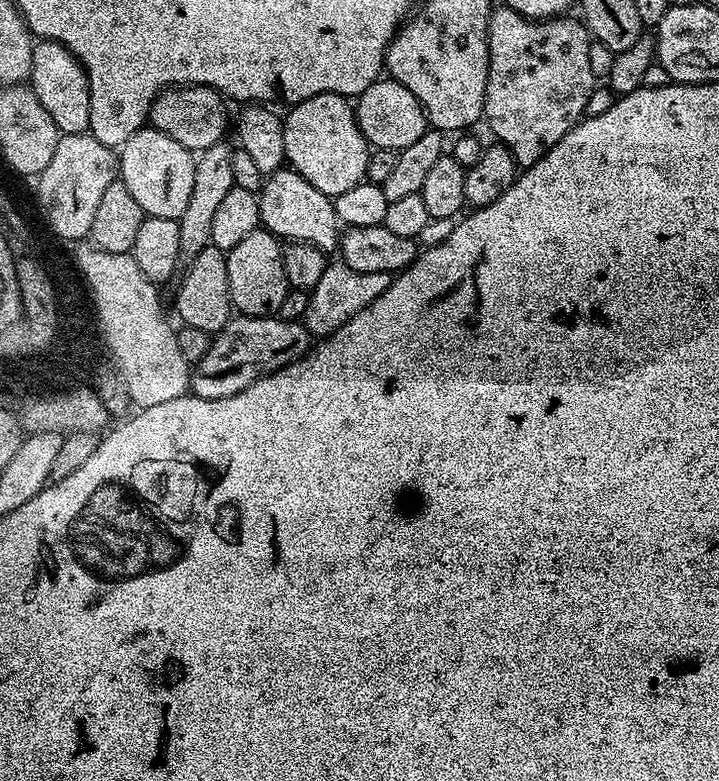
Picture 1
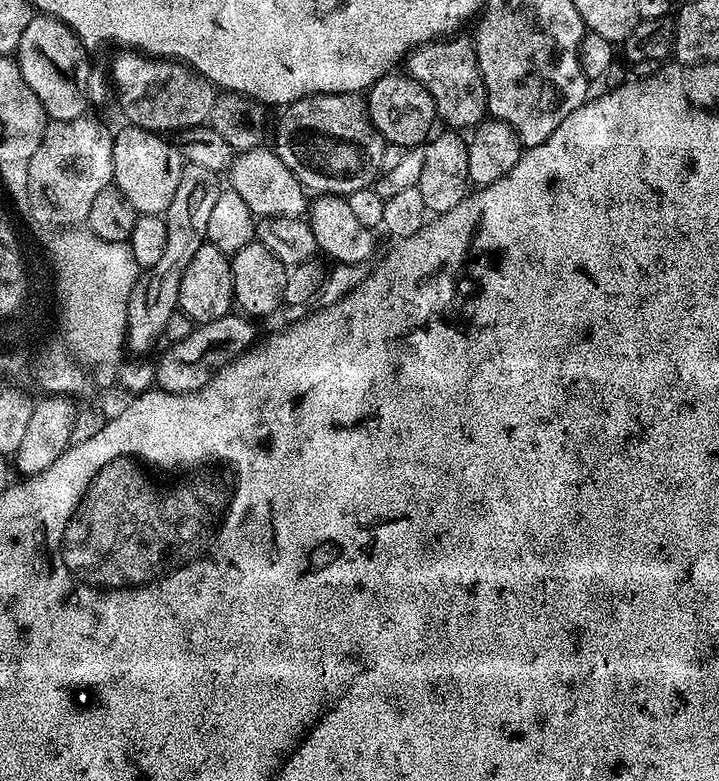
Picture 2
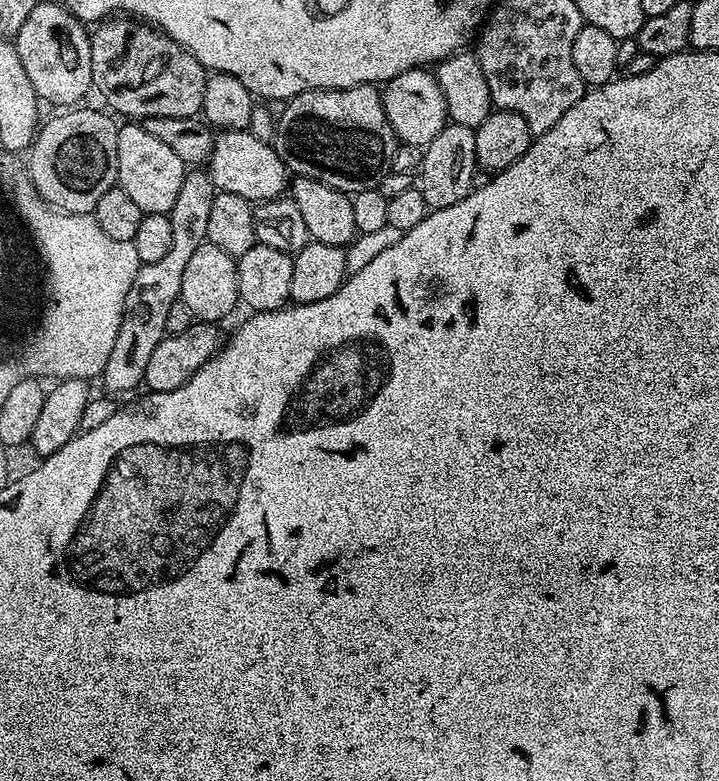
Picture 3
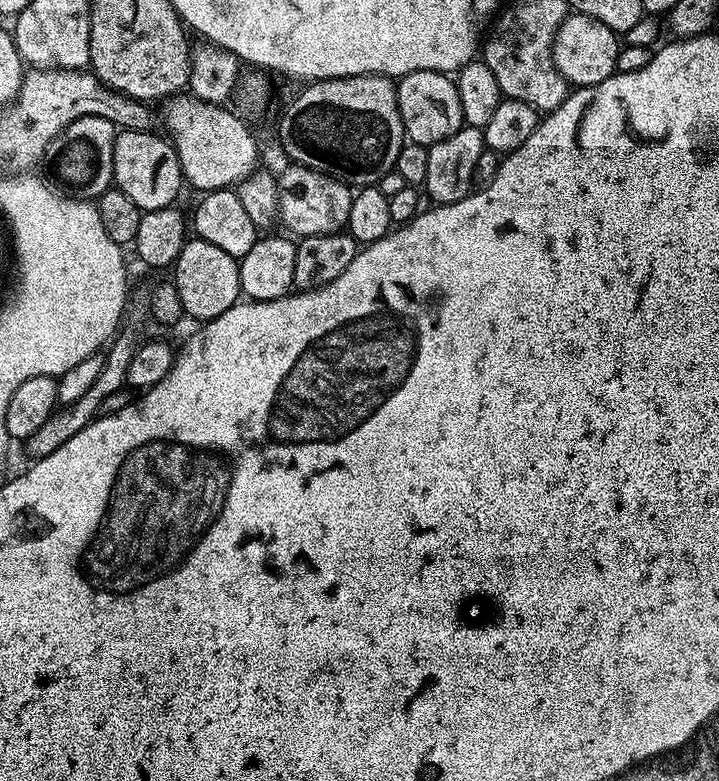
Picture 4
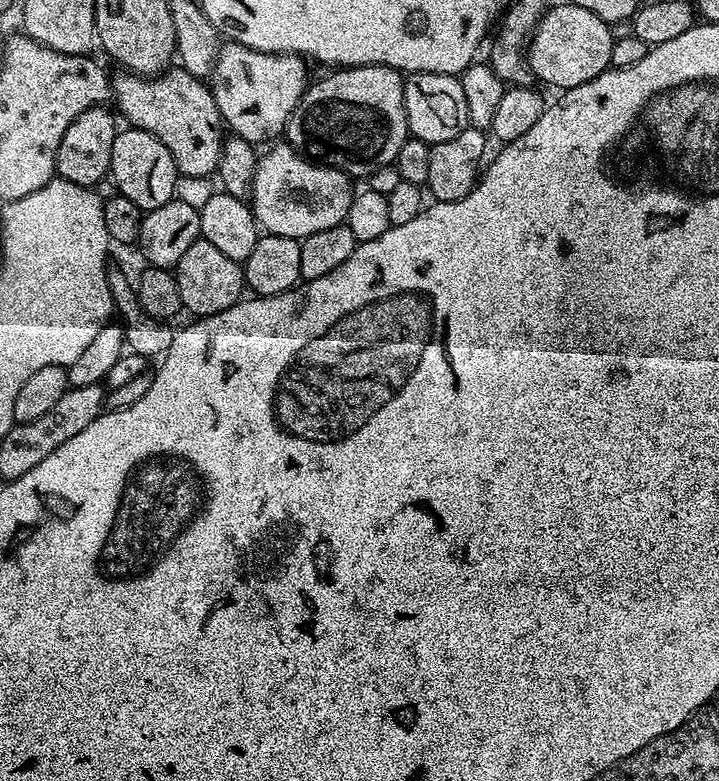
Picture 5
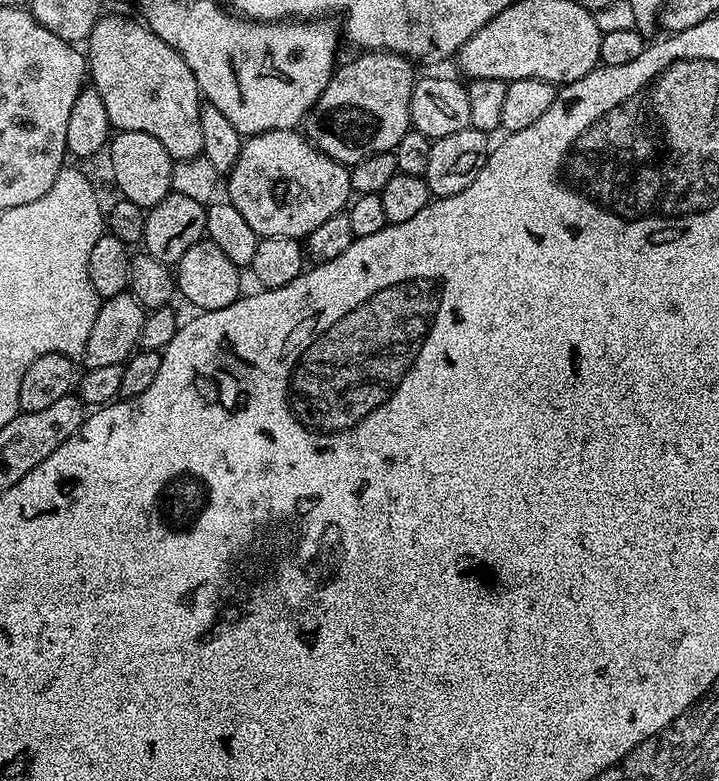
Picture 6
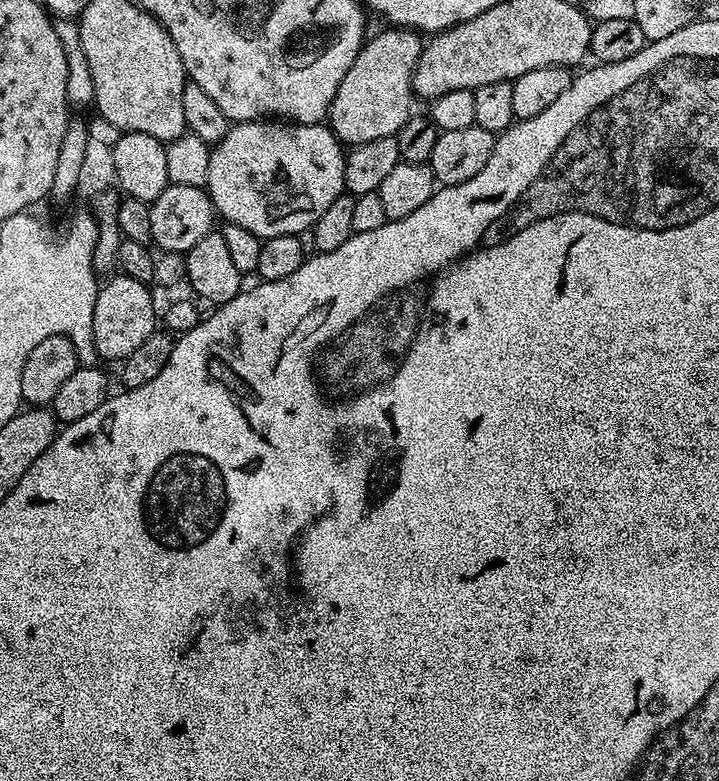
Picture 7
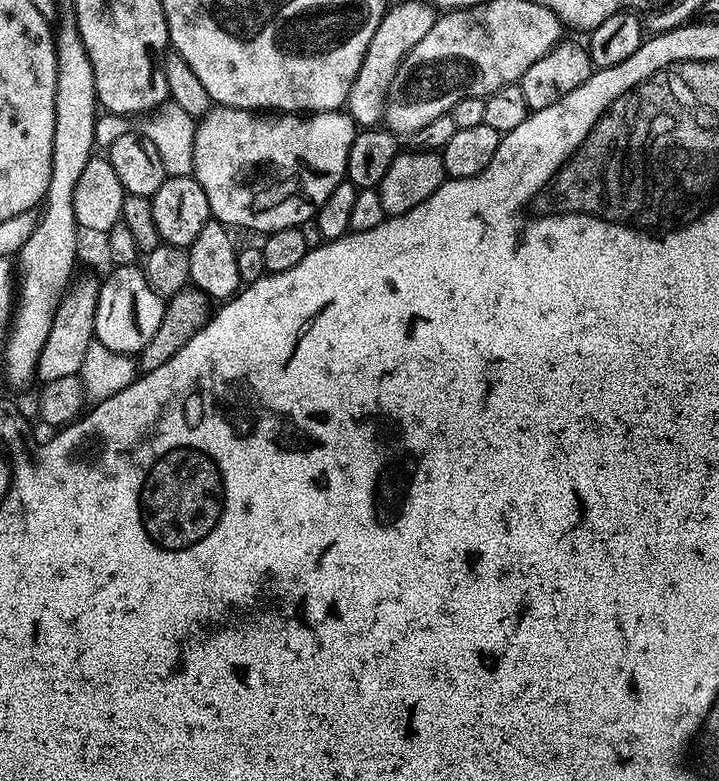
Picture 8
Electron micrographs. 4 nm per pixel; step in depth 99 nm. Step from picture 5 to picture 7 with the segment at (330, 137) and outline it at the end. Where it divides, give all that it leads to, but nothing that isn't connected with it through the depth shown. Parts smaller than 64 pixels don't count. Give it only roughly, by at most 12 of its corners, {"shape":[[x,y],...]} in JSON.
{"shape":[[369,35],[328,108],[341,145],[395,136],[413,115],[425,41]]}

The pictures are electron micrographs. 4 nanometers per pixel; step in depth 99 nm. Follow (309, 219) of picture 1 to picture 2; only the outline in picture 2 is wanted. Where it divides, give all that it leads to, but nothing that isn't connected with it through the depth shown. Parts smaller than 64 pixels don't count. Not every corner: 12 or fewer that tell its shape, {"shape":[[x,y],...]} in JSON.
{"shape":[[271,147],[239,153],[230,186],[257,218],[303,217],[310,196]]}

